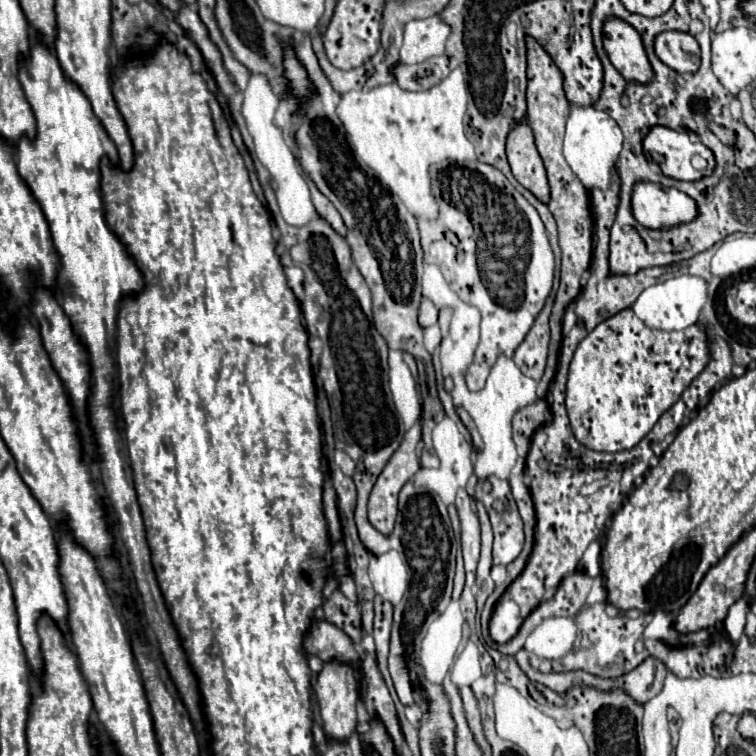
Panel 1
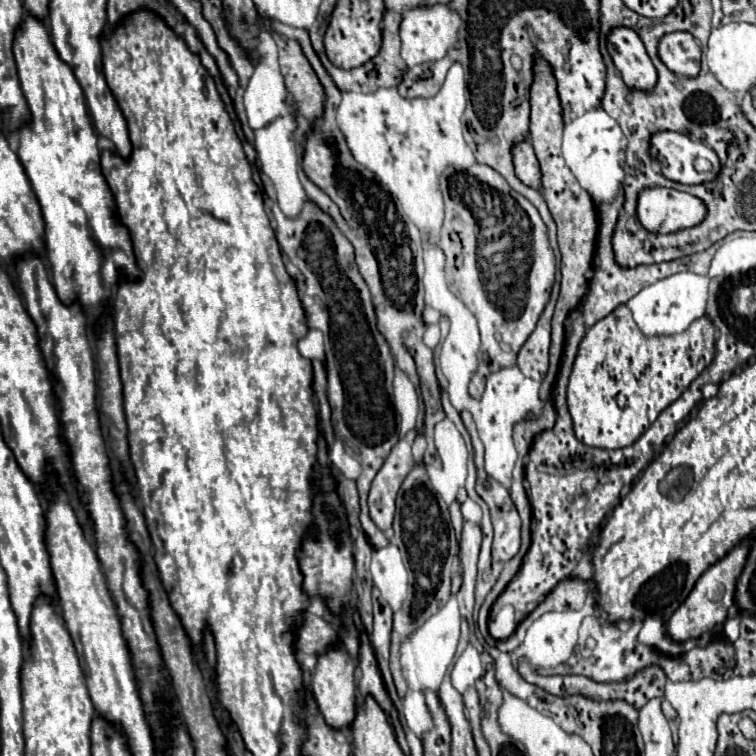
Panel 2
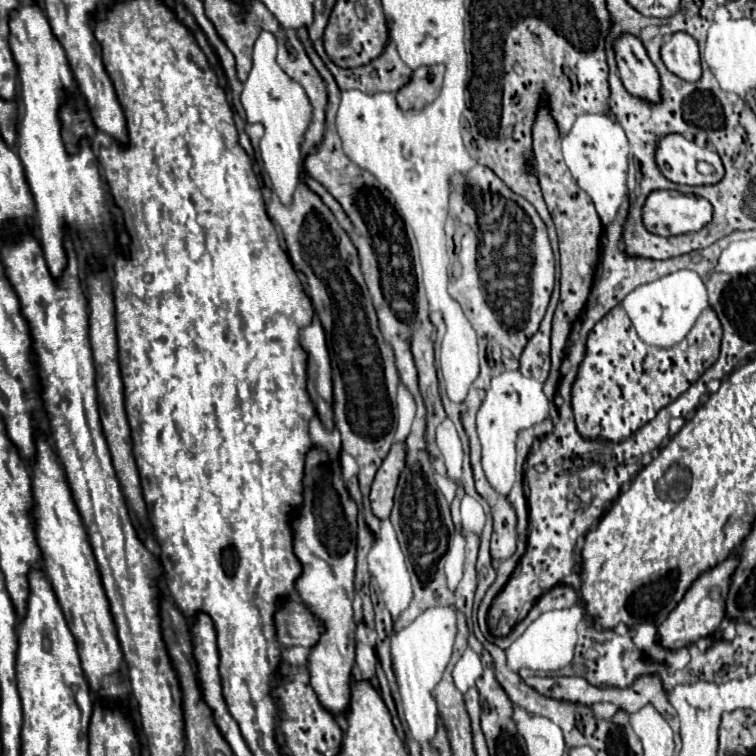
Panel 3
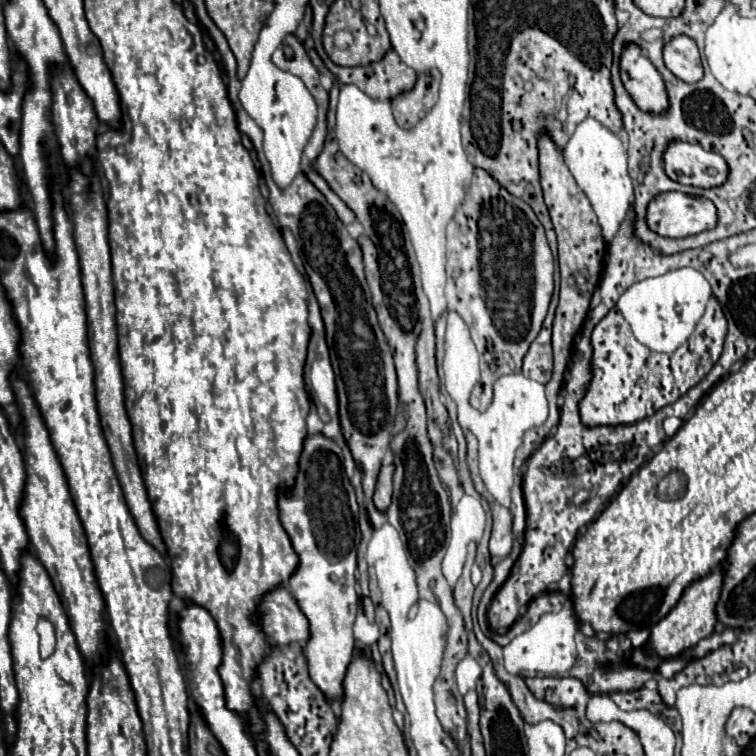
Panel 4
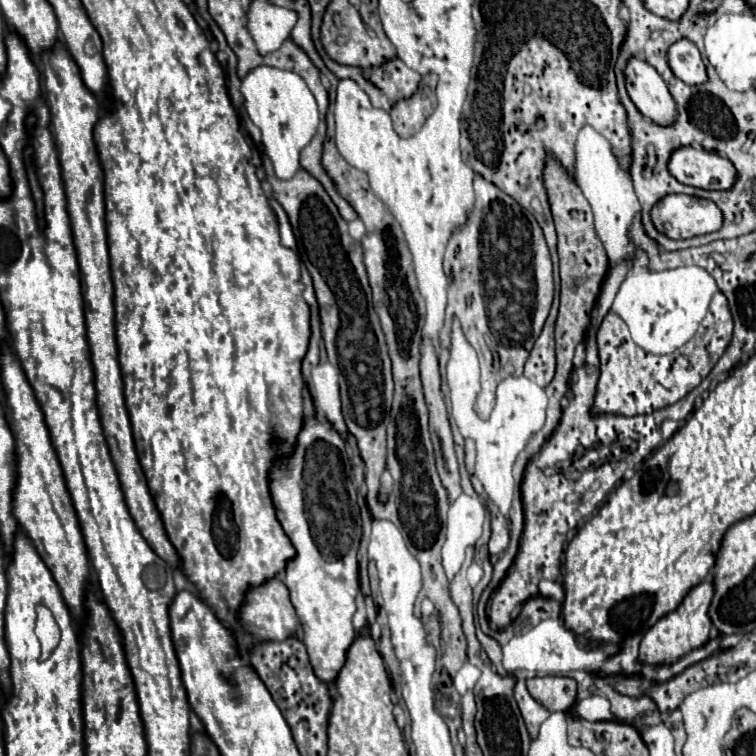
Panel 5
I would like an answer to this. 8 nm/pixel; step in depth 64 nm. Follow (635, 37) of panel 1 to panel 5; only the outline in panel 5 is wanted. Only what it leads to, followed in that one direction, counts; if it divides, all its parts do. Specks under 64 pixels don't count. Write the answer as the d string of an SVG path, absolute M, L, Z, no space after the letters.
M632 56L624 68L626 90L636 108L656 124L672 124L676 104L662 76L646 60Z

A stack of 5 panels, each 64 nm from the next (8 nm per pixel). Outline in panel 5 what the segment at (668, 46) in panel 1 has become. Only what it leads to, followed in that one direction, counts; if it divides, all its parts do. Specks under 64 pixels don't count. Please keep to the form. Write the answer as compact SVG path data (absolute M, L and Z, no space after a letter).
M686 38L674 42L668 48L668 64L670 64L670 70L686 84L694 86L708 80L706 68L704 68L704 62L700 58L696 44L692 44Z

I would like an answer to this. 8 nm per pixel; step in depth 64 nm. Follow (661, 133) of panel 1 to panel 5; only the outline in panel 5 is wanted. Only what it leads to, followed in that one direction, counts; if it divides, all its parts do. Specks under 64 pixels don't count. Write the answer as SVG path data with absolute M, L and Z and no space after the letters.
M694 146L676 148L670 156L668 170L678 182L704 190L728 190L736 180L730 160Z

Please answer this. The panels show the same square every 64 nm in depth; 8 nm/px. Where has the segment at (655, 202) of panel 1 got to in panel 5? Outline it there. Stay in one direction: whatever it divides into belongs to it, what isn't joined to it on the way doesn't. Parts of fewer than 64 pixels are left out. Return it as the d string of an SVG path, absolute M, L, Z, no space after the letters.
M668 194L650 212L654 228L668 238L692 238L720 228L722 212L712 200Z

